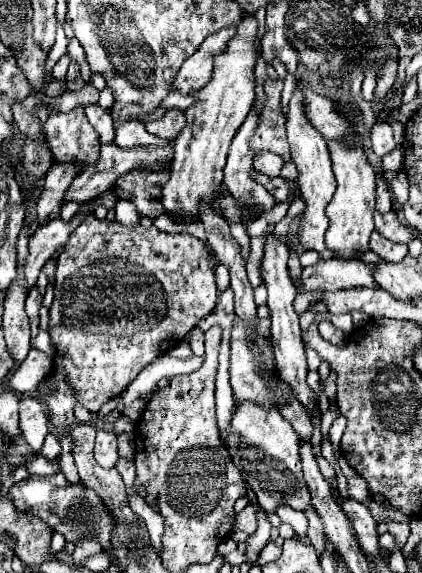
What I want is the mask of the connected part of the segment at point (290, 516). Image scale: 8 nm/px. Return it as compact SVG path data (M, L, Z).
M280 505L276 513L278 513L278 517L280 517L284 523L292 525L292 529L296 531L296 535L306 537L306 533L308 533L308 519L306 519L306 513L296 511L296 509L292 509L290 505Z

